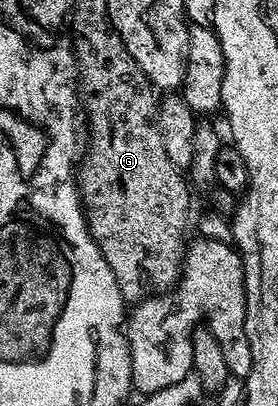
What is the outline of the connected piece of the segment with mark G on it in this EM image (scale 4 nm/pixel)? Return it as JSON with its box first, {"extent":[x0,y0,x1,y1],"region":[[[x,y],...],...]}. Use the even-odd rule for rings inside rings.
{"extent":[76,58,190,302],"region":[[[83,58],[87,64],[77,64],[77,75],[79,77],[79,104],[83,109],[83,116],[89,119],[89,153],[84,153],[83,159],[79,164],[79,171],[76,173],[77,193],[81,196],[81,207],[85,209],[85,221],[89,227],[89,233],[99,246],[103,258],[107,258],[107,266],[111,266],[111,274],[115,274],[115,282],[119,286],[122,298],[127,302],[140,302],[146,296],[154,295],[155,290],[164,294],[174,287],[178,276],[181,275],[181,265],[185,259],[187,239],[185,240],[185,219],[189,216],[189,192],[190,185],[183,175],[182,169],[175,167],[171,158],[167,158],[167,150],[163,150],[163,138],[161,129],[157,127],[157,105],[159,103],[158,93],[153,84],[139,70],[139,62],[119,62],[125,58],[117,58],[117,62],[95,62],[95,58]]]}

